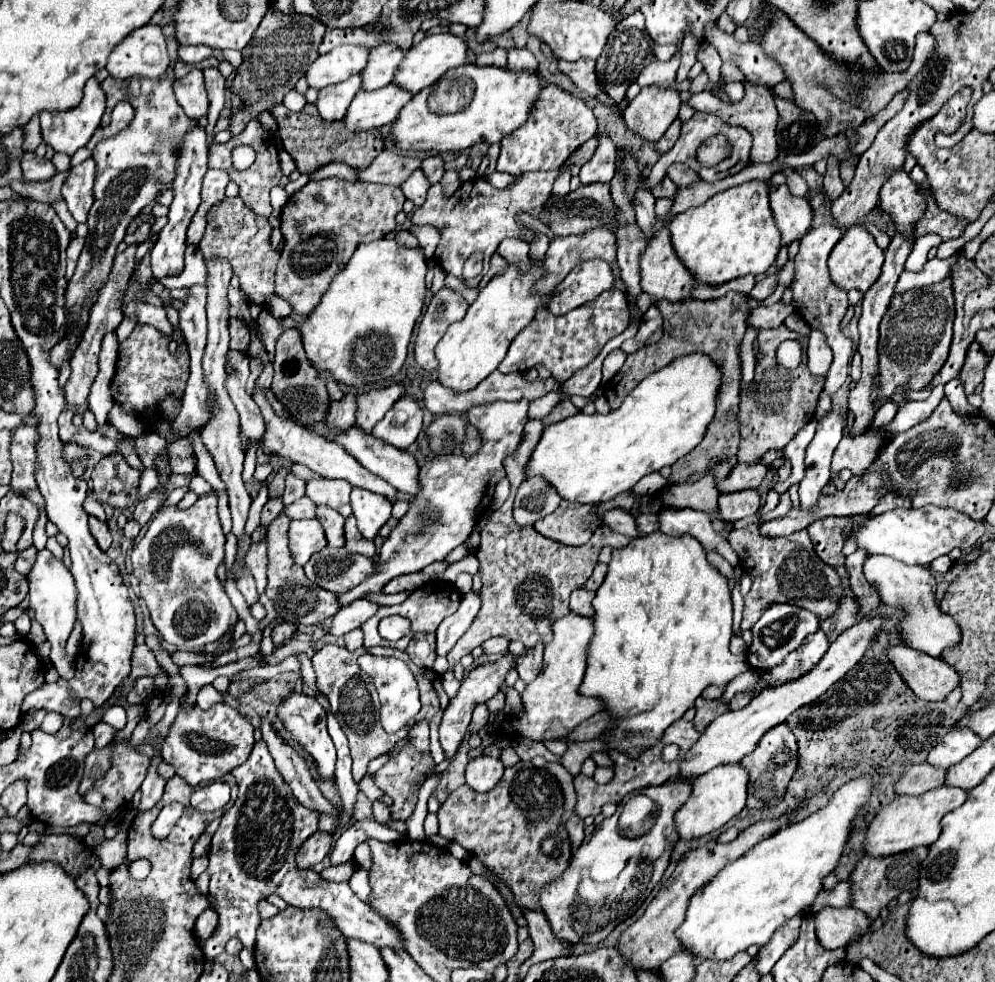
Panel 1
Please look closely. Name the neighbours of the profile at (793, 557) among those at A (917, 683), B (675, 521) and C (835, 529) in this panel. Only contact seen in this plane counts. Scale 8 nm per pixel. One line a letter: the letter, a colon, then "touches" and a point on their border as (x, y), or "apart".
A: apart
B: touches (734, 550)
C: touches (816, 551)

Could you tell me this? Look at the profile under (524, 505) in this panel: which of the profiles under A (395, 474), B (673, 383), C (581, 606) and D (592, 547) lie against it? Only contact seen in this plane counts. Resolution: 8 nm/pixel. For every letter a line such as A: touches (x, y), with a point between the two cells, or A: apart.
A: apart
B: touches (548, 484)
C: apart
D: touches (511, 508)

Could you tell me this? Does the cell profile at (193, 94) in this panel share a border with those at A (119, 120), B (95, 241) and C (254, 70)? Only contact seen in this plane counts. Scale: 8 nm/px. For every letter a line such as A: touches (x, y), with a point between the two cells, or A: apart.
A: apart
B: touches (179, 104)
C: apart

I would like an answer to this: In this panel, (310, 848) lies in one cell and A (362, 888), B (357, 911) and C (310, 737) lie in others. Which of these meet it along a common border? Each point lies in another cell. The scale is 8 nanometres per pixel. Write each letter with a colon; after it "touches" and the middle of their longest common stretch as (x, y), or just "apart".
A: apart
B: touches (298, 851)
C: apart

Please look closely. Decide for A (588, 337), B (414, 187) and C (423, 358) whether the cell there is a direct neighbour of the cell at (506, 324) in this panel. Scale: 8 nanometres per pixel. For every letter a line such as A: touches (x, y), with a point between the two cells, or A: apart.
A: touches (518, 333)
B: apart
C: touches (444, 335)

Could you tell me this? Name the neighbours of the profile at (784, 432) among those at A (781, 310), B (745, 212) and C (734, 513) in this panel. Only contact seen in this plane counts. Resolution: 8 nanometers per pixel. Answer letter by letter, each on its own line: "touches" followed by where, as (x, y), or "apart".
A: touches (770, 328)
B: apart
C: apart

